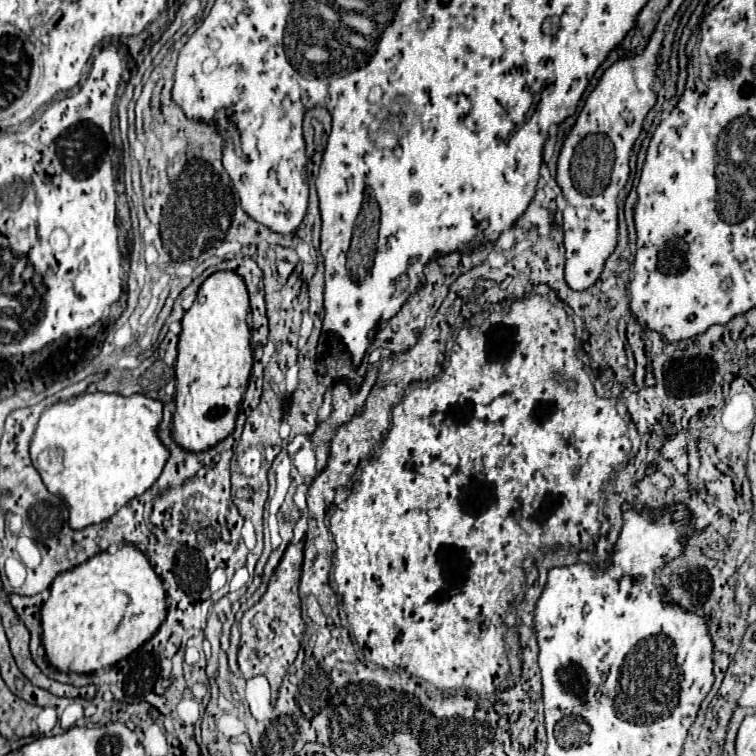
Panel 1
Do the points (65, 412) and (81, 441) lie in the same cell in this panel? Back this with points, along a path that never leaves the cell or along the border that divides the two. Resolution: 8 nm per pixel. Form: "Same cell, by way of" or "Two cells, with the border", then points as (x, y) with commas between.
Same cell, by way of (72, 427)

